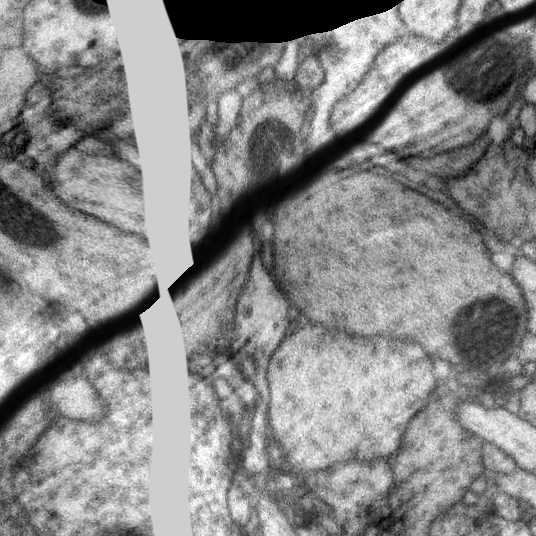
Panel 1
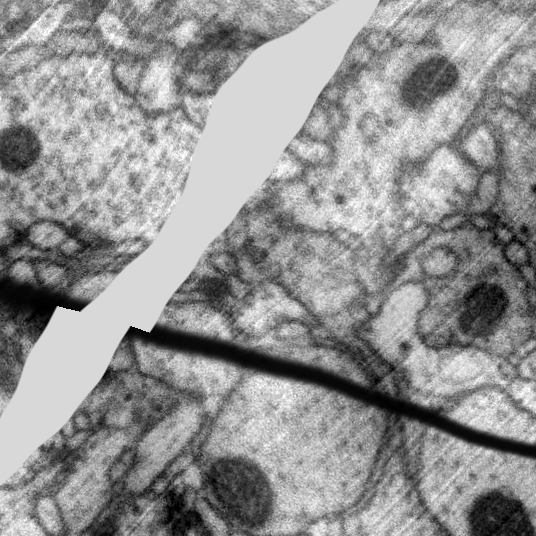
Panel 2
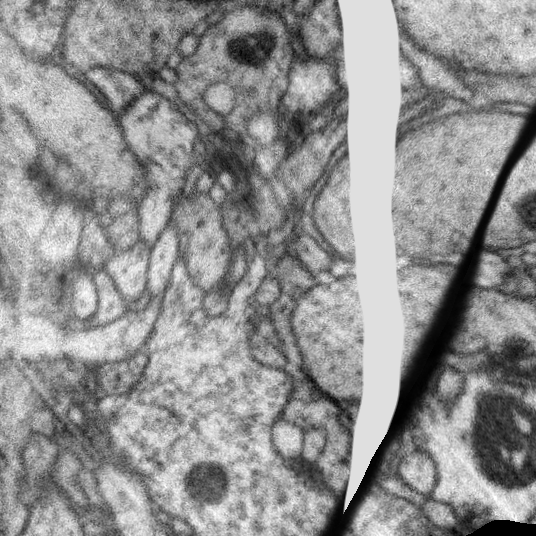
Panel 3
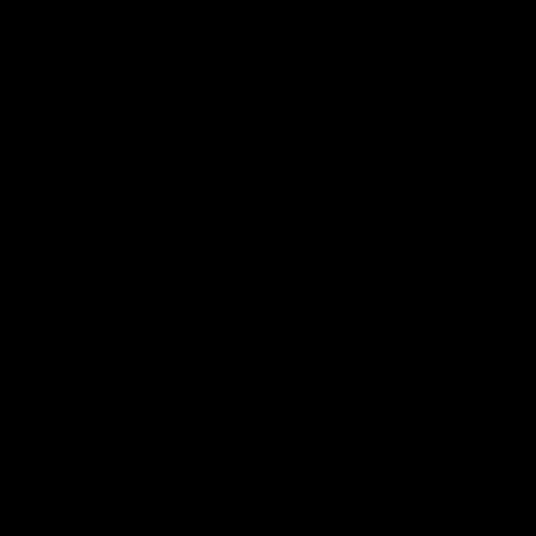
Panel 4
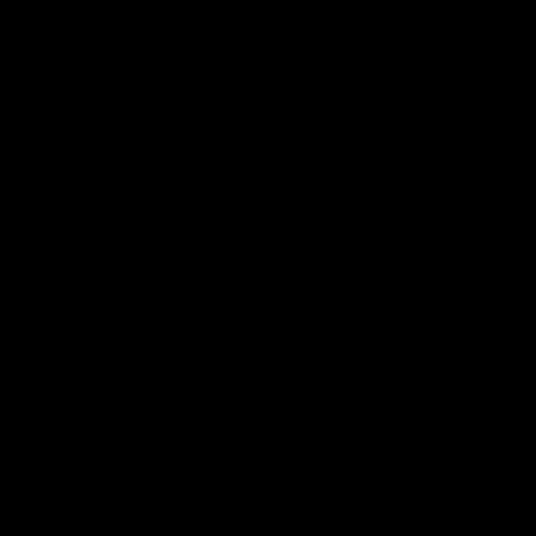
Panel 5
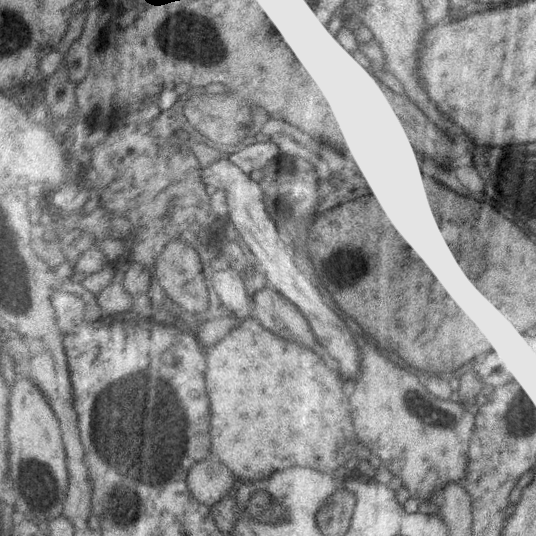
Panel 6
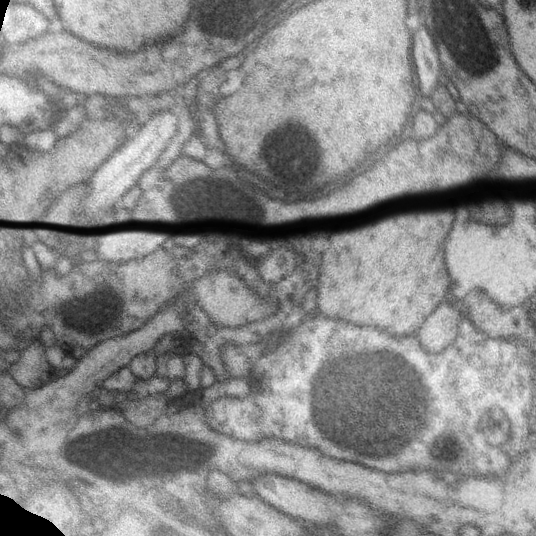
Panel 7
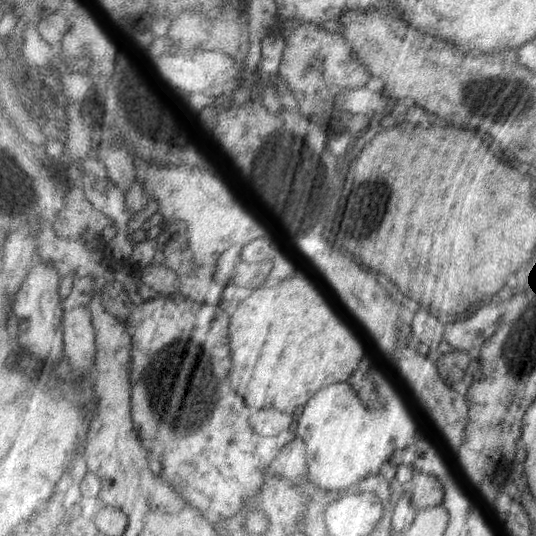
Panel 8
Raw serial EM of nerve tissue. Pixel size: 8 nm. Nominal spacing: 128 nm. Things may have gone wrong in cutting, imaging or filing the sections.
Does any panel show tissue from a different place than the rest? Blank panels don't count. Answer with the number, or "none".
none

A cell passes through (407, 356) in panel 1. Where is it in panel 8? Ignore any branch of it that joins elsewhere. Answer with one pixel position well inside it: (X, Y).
(297, 335)

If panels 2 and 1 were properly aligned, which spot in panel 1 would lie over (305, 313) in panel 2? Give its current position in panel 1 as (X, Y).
(253, 261)

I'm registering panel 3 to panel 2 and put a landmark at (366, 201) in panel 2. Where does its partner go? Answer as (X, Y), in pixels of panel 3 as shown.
(186, 176)

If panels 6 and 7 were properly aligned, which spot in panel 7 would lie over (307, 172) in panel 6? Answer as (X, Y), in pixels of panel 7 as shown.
(173, 173)

